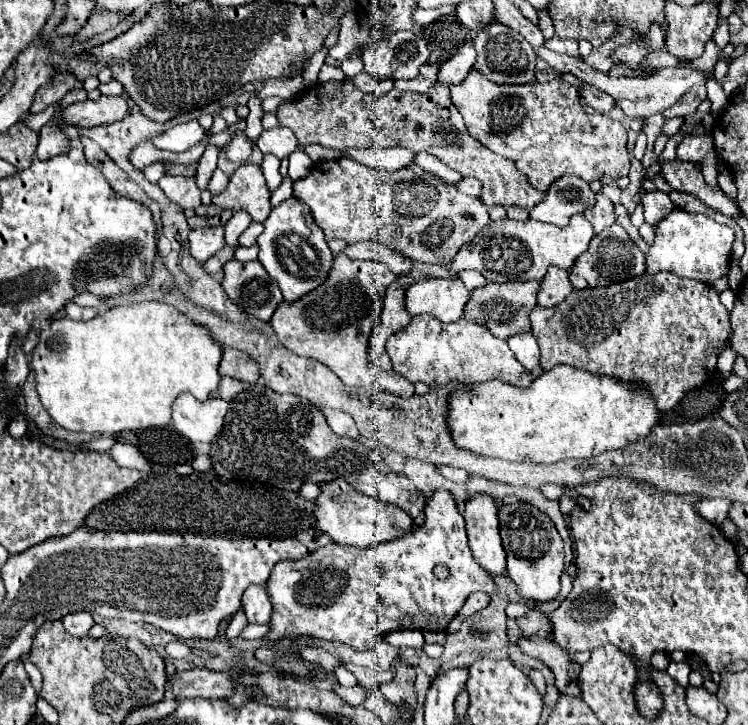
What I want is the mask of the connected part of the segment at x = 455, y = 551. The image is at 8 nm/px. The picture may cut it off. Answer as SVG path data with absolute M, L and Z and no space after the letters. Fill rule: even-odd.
M436 490L426 504L424 526L414 528L414 532L410 532L410 536L402 536L402 540L392 540L392 544L380 544L378 548L328 544L308 554L304 560L278 562L266 582L272 614L268 622L270 630L264 638L278 642L312 636L320 640L338 640L356 650L370 650L374 646L374 638L384 636L392 630L410 628L440 632L464 606L468 594L478 590L492 594L494 588L496 586L490 574L486 574L486 570L482 570L480 564L472 558L464 532L464 518L452 500L452 494L446 490ZM438 564L444 564L448 568L448 576L444 580L436 578L434 574L434 566Z

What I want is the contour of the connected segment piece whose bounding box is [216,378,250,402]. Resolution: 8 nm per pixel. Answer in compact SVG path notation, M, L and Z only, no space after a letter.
M222 378L220 380L220 386L218 386L218 396L222 398L222 400L226 400L226 402L230 402L238 392L242 392L242 390L246 390L250 384L246 384L246 382L242 382L242 380L234 380L234 378Z

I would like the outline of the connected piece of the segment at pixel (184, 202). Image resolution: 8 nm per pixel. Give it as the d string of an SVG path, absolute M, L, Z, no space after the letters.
M162 176L158 180L158 186L164 190L164 194L176 202L182 208L198 208L200 202L200 188L196 186L196 180L184 178L184 176Z

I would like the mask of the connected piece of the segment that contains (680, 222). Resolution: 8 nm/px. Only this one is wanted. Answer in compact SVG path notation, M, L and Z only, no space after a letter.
M674 208L664 220L656 226L656 240L646 254L646 272L672 272L680 278L700 280L700 282L714 282L722 278L730 268L730 250L732 250L732 228L700 214L700 212L686 212L682 208Z

